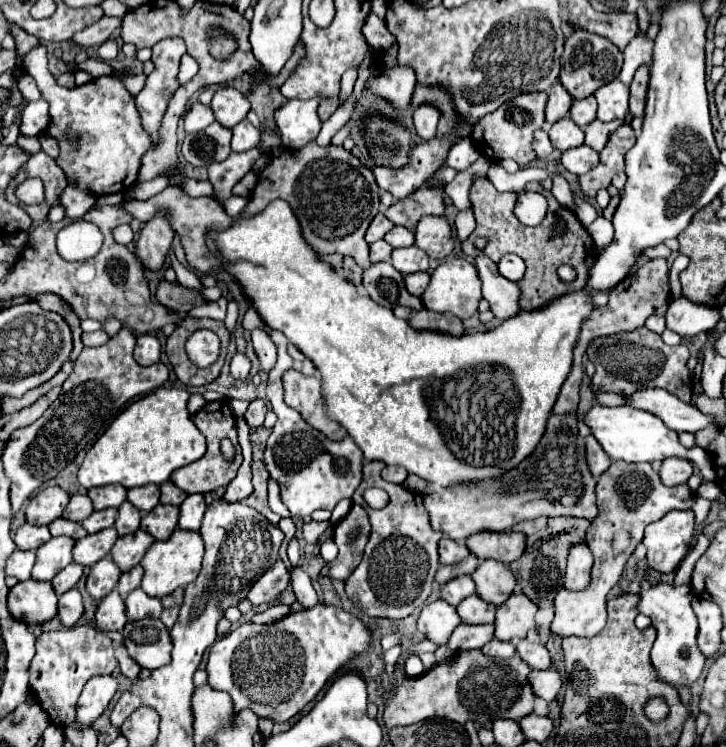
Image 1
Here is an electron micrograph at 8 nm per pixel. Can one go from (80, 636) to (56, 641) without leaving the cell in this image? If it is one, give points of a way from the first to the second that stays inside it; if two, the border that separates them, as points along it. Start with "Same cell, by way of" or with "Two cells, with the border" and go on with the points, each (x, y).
Same cell, by way of (66, 637)

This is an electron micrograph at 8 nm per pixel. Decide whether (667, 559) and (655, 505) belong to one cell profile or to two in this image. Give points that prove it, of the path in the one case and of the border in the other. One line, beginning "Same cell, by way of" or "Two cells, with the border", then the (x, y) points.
Two cells, with the border (642, 542), (645, 529), (653, 521), (657, 521), (657, 519), (661, 520), (661, 517), (663, 517), (663, 515), (666, 515), (669, 511), (691, 510)

